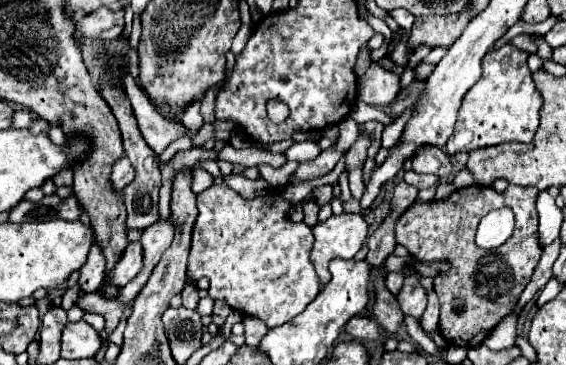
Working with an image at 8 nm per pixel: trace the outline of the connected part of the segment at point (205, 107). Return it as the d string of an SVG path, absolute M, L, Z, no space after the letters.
M216 84L214 90L208 90L206 96L204 96L202 102L200 102L200 116L204 118L204 122L214 122L214 120L216 120L216 118L214 118L214 98L216 98L218 88L220 88L220 84Z

